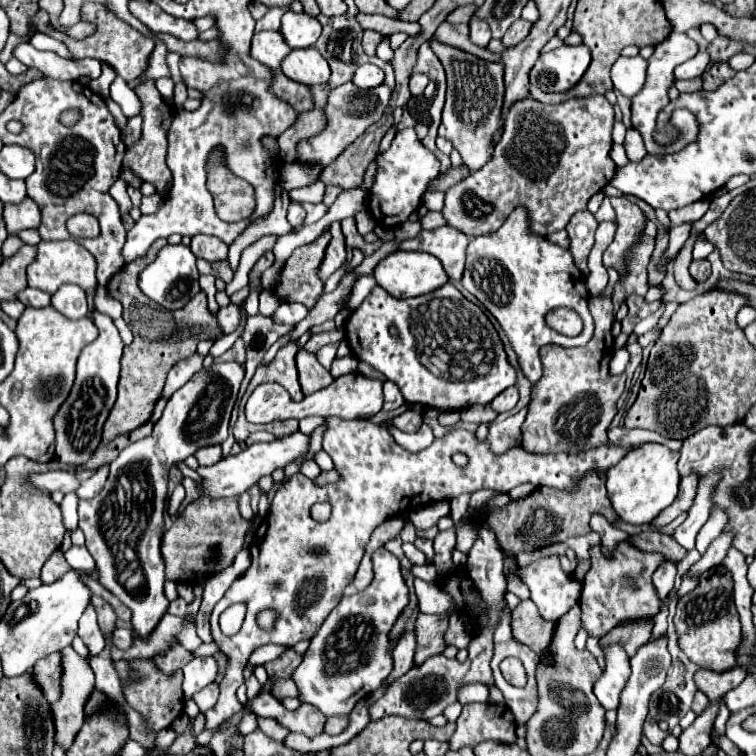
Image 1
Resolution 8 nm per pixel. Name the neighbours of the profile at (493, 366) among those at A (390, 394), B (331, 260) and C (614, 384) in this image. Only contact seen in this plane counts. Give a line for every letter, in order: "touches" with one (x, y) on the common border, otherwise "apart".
A: touches (397, 388)
B: apart
C: apart

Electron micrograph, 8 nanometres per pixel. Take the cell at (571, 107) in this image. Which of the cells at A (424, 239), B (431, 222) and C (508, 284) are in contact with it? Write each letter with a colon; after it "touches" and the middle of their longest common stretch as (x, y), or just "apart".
A: touches (457, 229)
B: touches (443, 217)
C: touches (505, 220)

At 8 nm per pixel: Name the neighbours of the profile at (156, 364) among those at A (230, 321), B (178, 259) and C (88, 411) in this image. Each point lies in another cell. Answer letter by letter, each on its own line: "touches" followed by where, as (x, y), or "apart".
A: touches (217, 324)
B: touches (151, 298)
C: touches (116, 394)

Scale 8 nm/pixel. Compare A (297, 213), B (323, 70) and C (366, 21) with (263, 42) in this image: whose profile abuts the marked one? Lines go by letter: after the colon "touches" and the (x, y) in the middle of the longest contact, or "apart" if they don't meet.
A: apart
B: touches (283, 59)
C: apart

